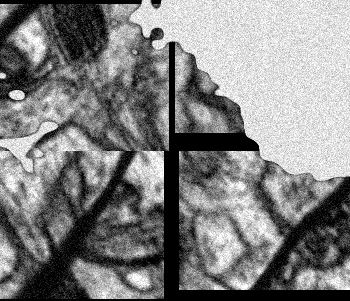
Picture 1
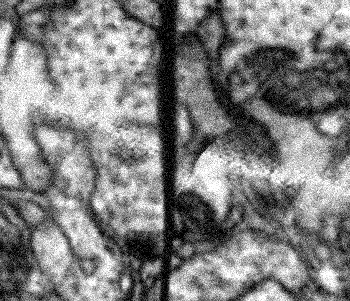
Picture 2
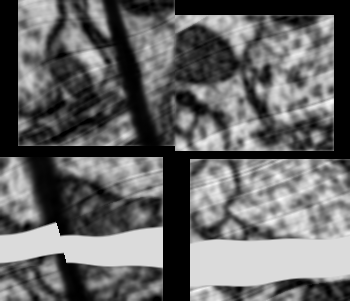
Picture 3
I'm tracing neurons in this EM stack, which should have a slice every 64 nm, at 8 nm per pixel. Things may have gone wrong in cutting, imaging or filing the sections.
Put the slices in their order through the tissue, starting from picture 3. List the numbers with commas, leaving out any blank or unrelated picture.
3, 1, 2

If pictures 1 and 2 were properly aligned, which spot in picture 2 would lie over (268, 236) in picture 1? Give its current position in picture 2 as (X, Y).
(96, 250)

